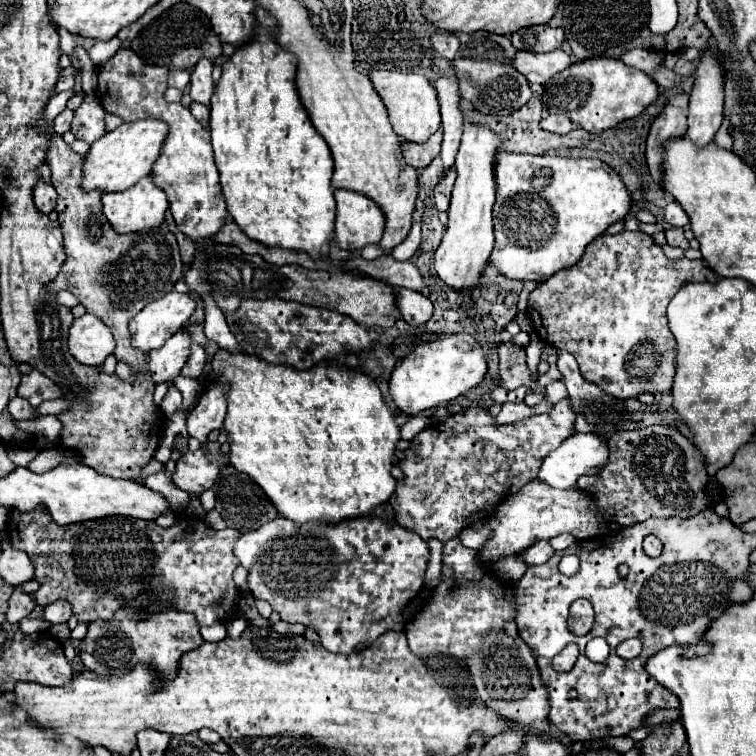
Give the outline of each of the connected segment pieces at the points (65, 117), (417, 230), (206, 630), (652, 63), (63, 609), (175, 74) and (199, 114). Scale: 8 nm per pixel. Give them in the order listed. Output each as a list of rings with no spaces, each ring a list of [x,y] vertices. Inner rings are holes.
[[[65,108],[55,120],[53,120],[53,128],[57,130],[57,134],[65,134],[71,128],[71,120],[73,120],[73,110]]]
[[[415,220],[409,236],[399,246],[393,248],[391,256],[395,260],[411,260],[413,254],[415,254],[415,250],[419,248],[419,244],[421,244],[421,220]]]
[[[225,624],[203,626],[203,628],[201,628],[201,636],[203,636],[203,640],[207,640],[207,642],[219,642],[219,640],[223,640],[223,638],[227,636]]]
[[[629,50],[629,54],[623,54],[621,60],[637,70],[643,70],[645,74],[653,74],[661,64],[663,64],[663,56],[651,50]]]
[[[53,602],[45,606],[45,620],[55,626],[61,622],[67,622],[71,618],[71,606],[67,602]]]
[[[171,70],[169,78],[167,78],[167,84],[173,86],[173,88],[183,90],[189,84],[189,76],[191,76],[189,70]]]
[[[191,104],[189,106],[189,110],[193,112],[193,116],[205,126],[205,128],[209,128],[209,106],[203,106],[203,104]]]

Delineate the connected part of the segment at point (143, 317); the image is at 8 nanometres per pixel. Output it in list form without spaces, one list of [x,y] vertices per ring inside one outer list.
[[[167,292],[165,296],[149,302],[131,322],[129,332],[133,346],[139,350],[153,350],[165,344],[181,326],[195,314],[195,300],[189,294]]]

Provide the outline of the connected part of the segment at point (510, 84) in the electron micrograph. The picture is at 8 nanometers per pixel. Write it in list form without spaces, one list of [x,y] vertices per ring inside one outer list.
[[[485,30],[471,32],[471,34],[459,32],[455,36],[459,38],[461,46],[451,64],[455,70],[469,74],[469,78],[465,82],[459,82],[459,92],[461,92],[463,100],[473,104],[475,110],[479,110],[483,114],[505,116],[505,114],[511,114],[517,108],[521,108],[531,98],[531,88],[529,88],[527,78],[521,72],[517,72],[517,68],[513,66],[517,50],[513,48],[511,40],[507,36],[485,32]]]

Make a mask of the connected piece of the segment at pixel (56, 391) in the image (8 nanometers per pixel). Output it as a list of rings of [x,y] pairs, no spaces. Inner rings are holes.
[[[31,370],[29,374],[25,374],[21,378],[17,394],[23,396],[23,398],[27,398],[31,402],[31,406],[39,406],[45,400],[61,398],[63,390],[61,390],[61,386],[57,386],[51,378],[47,378],[39,370]]]

